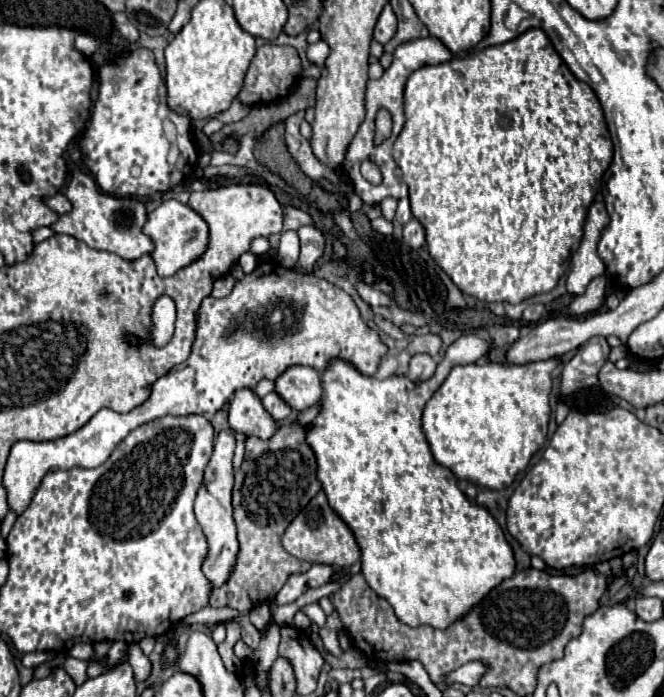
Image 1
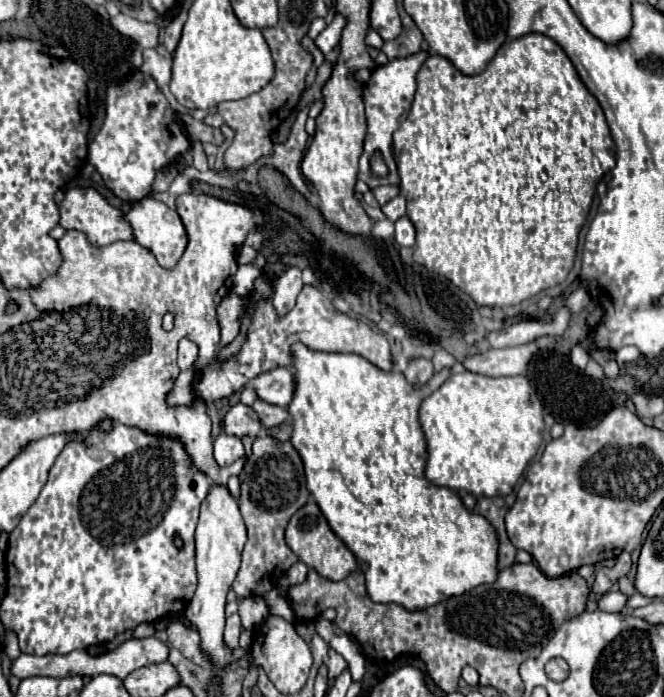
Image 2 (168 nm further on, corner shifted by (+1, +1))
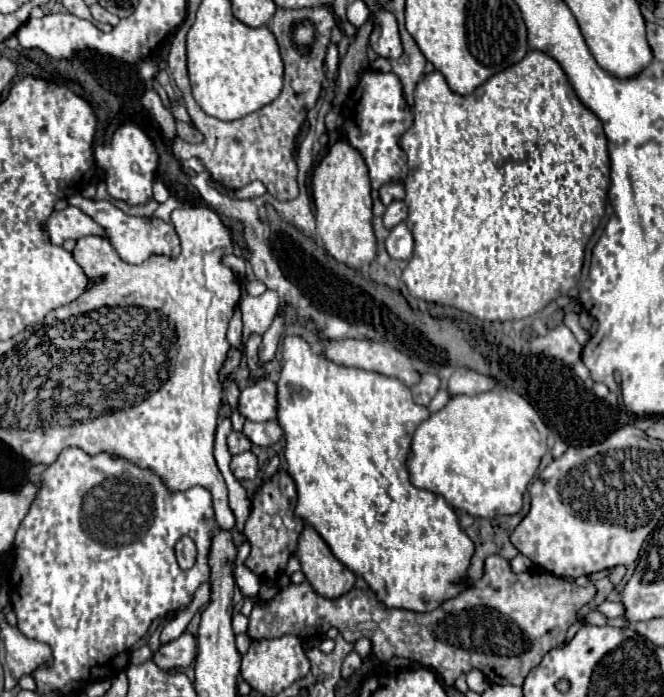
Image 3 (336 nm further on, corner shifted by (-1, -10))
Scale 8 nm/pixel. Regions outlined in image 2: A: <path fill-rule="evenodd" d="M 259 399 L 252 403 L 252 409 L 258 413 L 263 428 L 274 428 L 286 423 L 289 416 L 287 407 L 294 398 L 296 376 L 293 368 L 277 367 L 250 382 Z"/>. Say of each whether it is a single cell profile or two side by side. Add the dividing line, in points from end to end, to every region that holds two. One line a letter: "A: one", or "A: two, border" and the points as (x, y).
A: two, border (259, 399), (277, 404), (286, 409)

